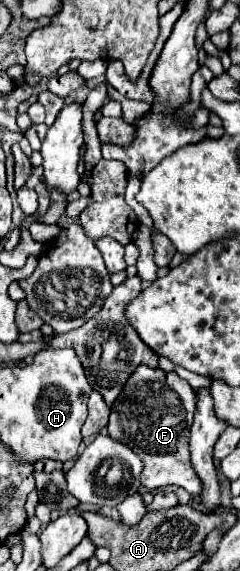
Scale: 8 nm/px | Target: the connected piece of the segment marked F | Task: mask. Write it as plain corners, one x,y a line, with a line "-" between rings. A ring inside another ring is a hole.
139,366
127,380
119,398
113,402
107,426
109,436
129,446
143,460
141,486
149,492
175,484
185,488
191,496
199,494
199,478
195,478
187,458
187,434
191,430
195,406
195,390
185,380
181,380
175,372
163,372
149,366
-
151,396
161,396
161,412
145,408
143,400

